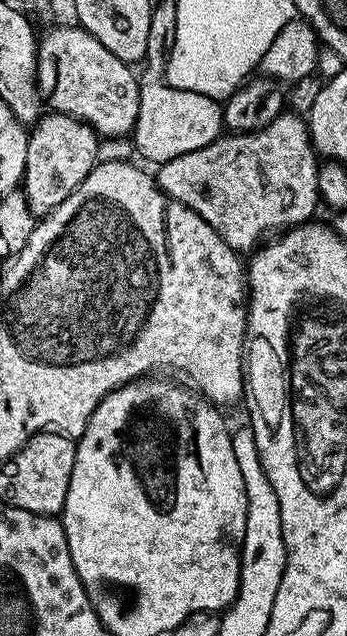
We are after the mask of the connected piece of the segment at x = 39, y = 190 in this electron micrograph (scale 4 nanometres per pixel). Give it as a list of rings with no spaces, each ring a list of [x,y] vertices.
[[[59,111],[43,114],[28,131],[28,157],[24,165],[20,190],[26,197],[30,212],[41,217],[52,213],[88,177],[94,164],[99,162],[100,136],[81,119]]]

